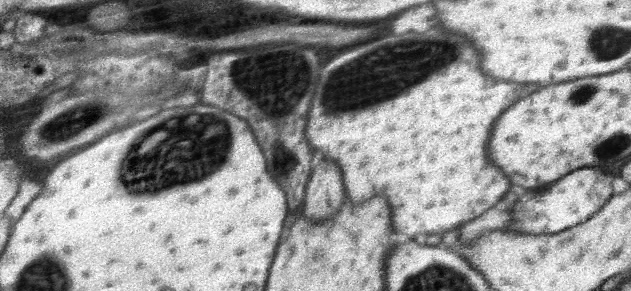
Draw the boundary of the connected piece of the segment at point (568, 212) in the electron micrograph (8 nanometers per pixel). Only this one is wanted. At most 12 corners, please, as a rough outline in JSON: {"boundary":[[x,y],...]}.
{"boundary":[[583,167],[508,209],[503,231],[556,234],[614,196],[612,174]]}

